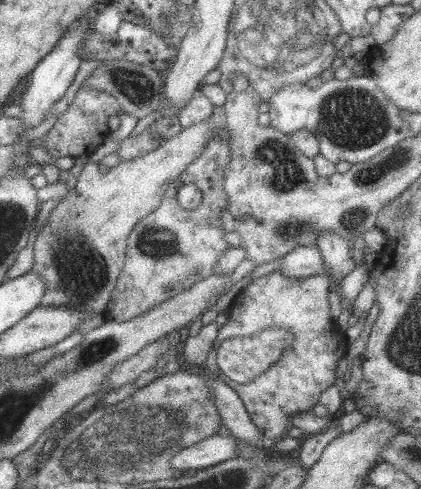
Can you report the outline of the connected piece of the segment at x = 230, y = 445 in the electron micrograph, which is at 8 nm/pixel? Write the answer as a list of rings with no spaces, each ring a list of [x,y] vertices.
[[[230,434],[210,436],[174,456],[171,466],[176,471],[184,472],[208,469],[234,458],[238,454],[236,446],[237,440]]]

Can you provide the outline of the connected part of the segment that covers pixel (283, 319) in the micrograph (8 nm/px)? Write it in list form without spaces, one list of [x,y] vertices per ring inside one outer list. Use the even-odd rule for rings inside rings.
[[[278,269],[274,273],[252,279],[246,287],[237,293],[229,305],[224,305],[229,312],[229,321],[219,328],[218,336],[213,344],[213,350],[205,360],[204,368],[216,378],[222,378],[224,382],[236,390],[247,408],[250,421],[255,424],[256,429],[259,428],[261,437],[259,446],[266,450],[271,450],[278,441],[287,437],[287,432],[293,428],[291,421],[294,414],[312,412],[314,406],[319,403],[320,394],[329,386],[335,384],[338,359],[347,356],[350,342],[346,332],[342,332],[338,324],[330,316],[331,305],[328,302],[328,295],[331,289],[333,287],[328,275],[290,278],[290,276],[284,276]],[[274,327],[286,328],[286,330],[292,331],[296,335],[294,344],[288,350],[284,350],[282,356],[266,372],[262,372],[260,376],[254,378],[250,384],[238,384],[228,379],[215,360],[215,353],[220,348],[222,341],[235,336],[250,337],[250,335],[256,335],[262,330]]]

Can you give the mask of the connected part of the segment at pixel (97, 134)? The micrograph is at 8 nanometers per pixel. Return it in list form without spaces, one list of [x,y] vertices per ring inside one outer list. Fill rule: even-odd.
[[[84,85],[78,90],[69,109],[60,115],[54,127],[44,136],[45,149],[56,159],[63,156],[86,155],[90,157],[111,134],[108,127],[108,118],[110,116],[120,117],[122,114],[124,114],[124,111],[120,110],[117,98],[101,91],[88,89]]]

